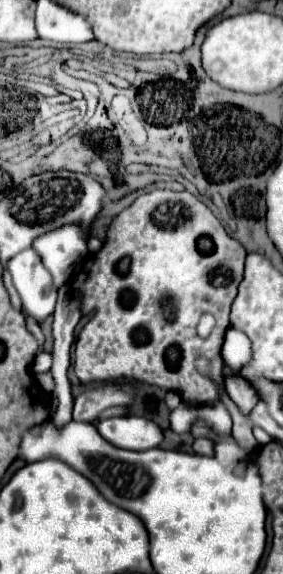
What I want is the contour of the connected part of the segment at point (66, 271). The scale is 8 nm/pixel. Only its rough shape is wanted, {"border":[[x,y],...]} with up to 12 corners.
{"border":[[83,226],[37,236],[33,250],[61,288],[89,256]]}

